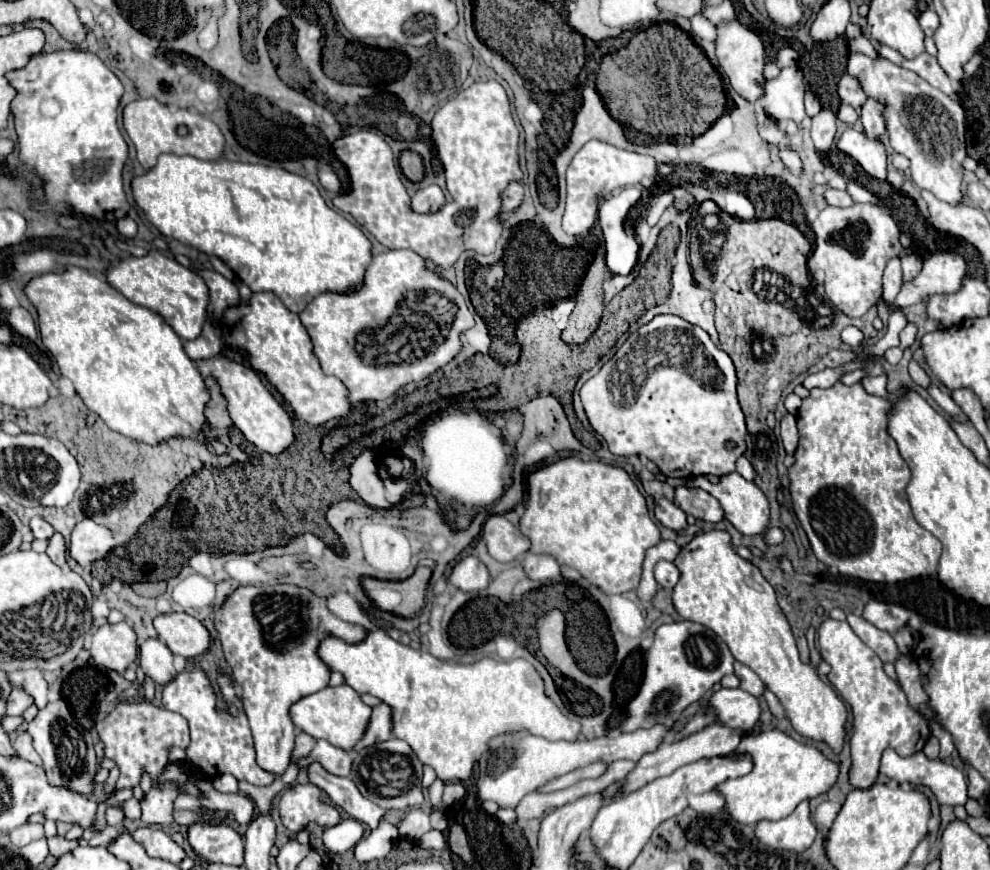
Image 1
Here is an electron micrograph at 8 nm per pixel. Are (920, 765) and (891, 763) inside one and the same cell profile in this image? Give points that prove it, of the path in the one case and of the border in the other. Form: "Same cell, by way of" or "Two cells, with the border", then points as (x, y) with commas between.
Same cell, by way of (905, 764)

